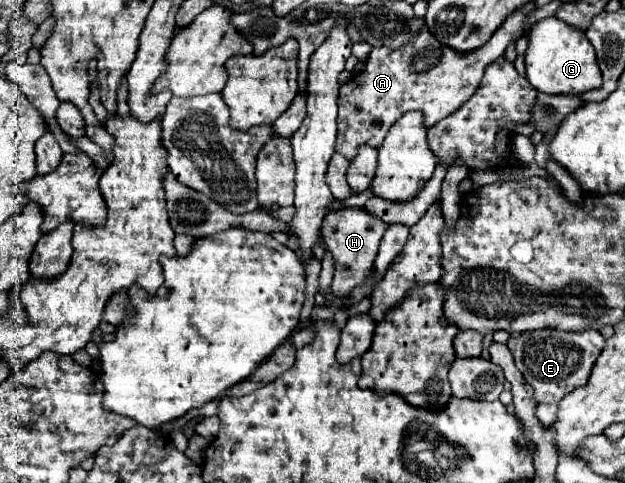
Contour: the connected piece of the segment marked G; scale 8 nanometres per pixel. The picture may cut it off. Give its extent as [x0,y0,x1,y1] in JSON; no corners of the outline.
[526,17,602,95]

